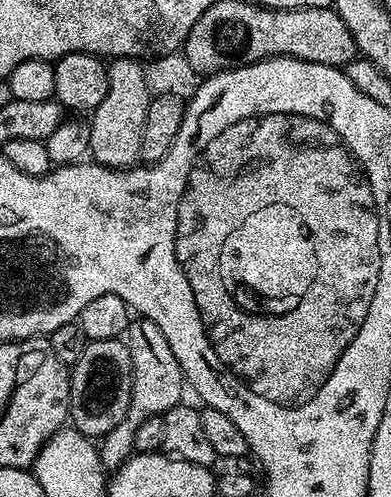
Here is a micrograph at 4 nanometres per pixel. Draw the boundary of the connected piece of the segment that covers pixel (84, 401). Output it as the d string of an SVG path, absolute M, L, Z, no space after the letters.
M121 339L107 341L90 341L87 349L83 349L83 357L72 364L69 380L69 419L72 426L83 435L103 437L119 425L127 417L127 405L131 405L131 389L133 388L133 370L131 369L131 353L127 353L127 345Z

